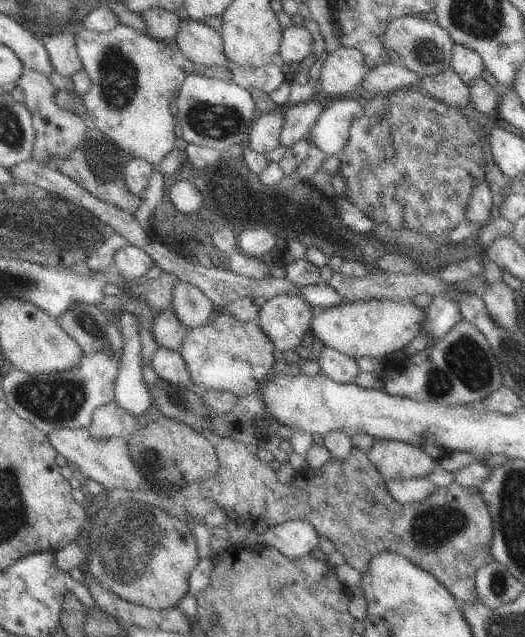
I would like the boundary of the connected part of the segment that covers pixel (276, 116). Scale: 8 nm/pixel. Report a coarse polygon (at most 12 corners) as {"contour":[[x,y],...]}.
{"contour":[[284,110],[259,114],[245,146],[262,155],[281,144]]}

